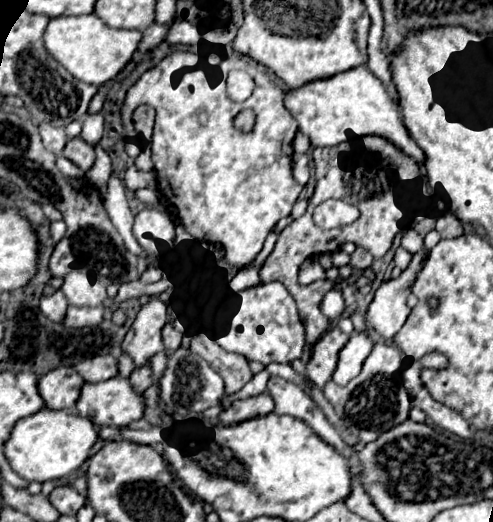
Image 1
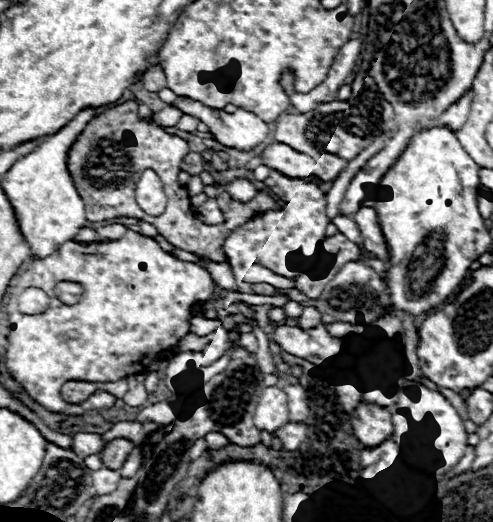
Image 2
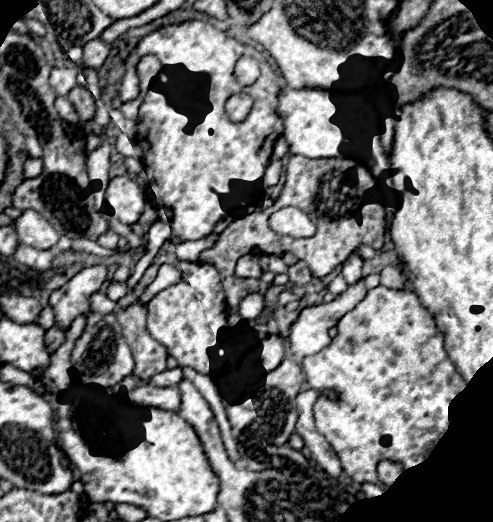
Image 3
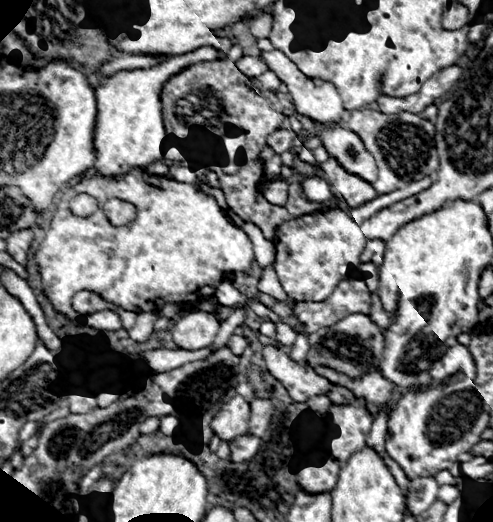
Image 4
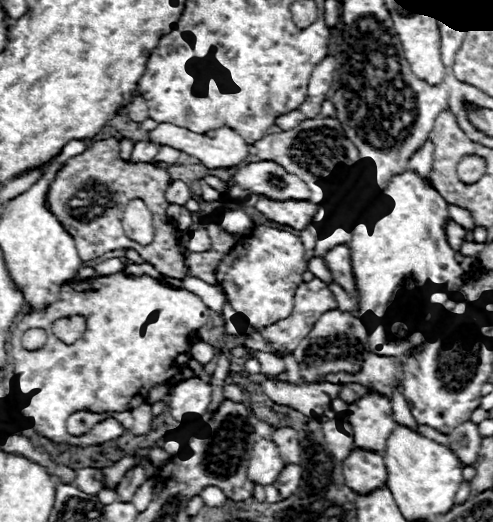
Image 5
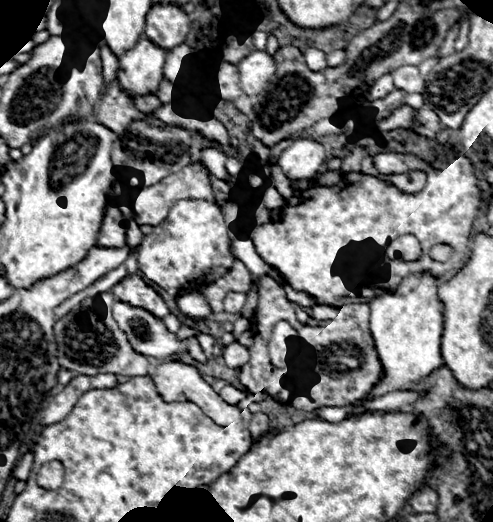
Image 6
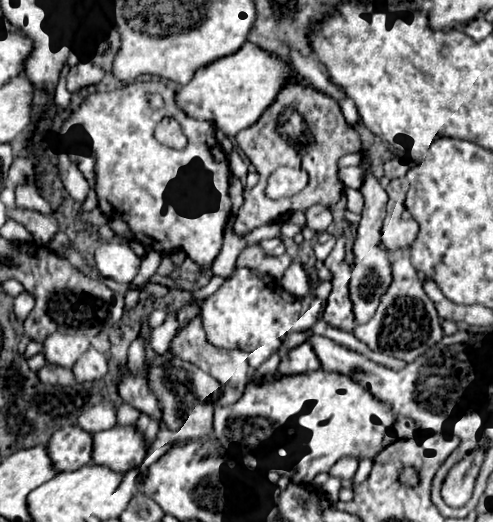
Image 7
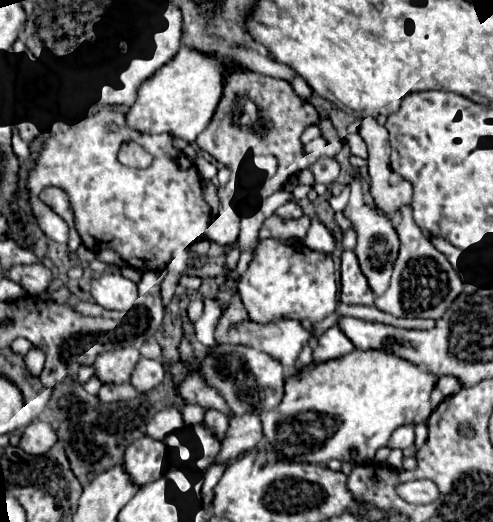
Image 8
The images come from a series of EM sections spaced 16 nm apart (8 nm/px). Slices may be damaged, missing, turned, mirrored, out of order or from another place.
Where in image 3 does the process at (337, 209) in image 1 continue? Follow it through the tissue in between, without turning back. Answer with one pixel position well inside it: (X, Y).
(291, 222)

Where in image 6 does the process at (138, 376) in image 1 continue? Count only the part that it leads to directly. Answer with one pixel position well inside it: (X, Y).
(149, 103)

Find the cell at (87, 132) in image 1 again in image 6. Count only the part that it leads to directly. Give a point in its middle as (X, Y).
(425, 123)

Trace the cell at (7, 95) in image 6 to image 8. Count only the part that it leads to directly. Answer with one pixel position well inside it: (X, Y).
(259, 489)

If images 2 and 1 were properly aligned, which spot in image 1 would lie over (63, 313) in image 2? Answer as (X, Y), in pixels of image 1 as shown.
(225, 114)

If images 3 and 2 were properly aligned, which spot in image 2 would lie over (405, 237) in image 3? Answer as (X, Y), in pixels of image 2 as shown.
(112, 84)

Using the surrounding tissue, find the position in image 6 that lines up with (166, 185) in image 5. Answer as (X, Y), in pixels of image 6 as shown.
(242, 367)

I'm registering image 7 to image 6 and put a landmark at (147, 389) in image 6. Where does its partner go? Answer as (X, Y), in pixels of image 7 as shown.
(417, 249)

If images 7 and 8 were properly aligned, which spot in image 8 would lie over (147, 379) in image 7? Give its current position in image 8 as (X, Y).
(204, 371)

